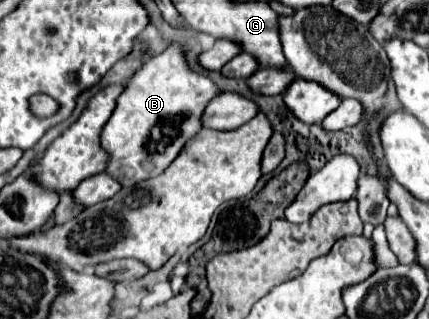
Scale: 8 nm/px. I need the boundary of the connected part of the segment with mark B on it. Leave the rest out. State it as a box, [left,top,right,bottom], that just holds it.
[101,43,221,187]

